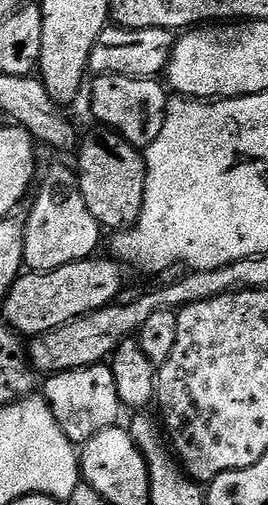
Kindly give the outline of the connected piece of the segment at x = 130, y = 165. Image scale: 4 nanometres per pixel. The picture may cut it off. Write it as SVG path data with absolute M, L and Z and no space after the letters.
M96 129L78 143L80 156L74 162L78 172L82 198L86 201L86 209L94 213L101 228L115 233L133 227L142 213L144 194L146 193L146 177L148 167L144 164L144 156L130 141L126 141L117 131Z

